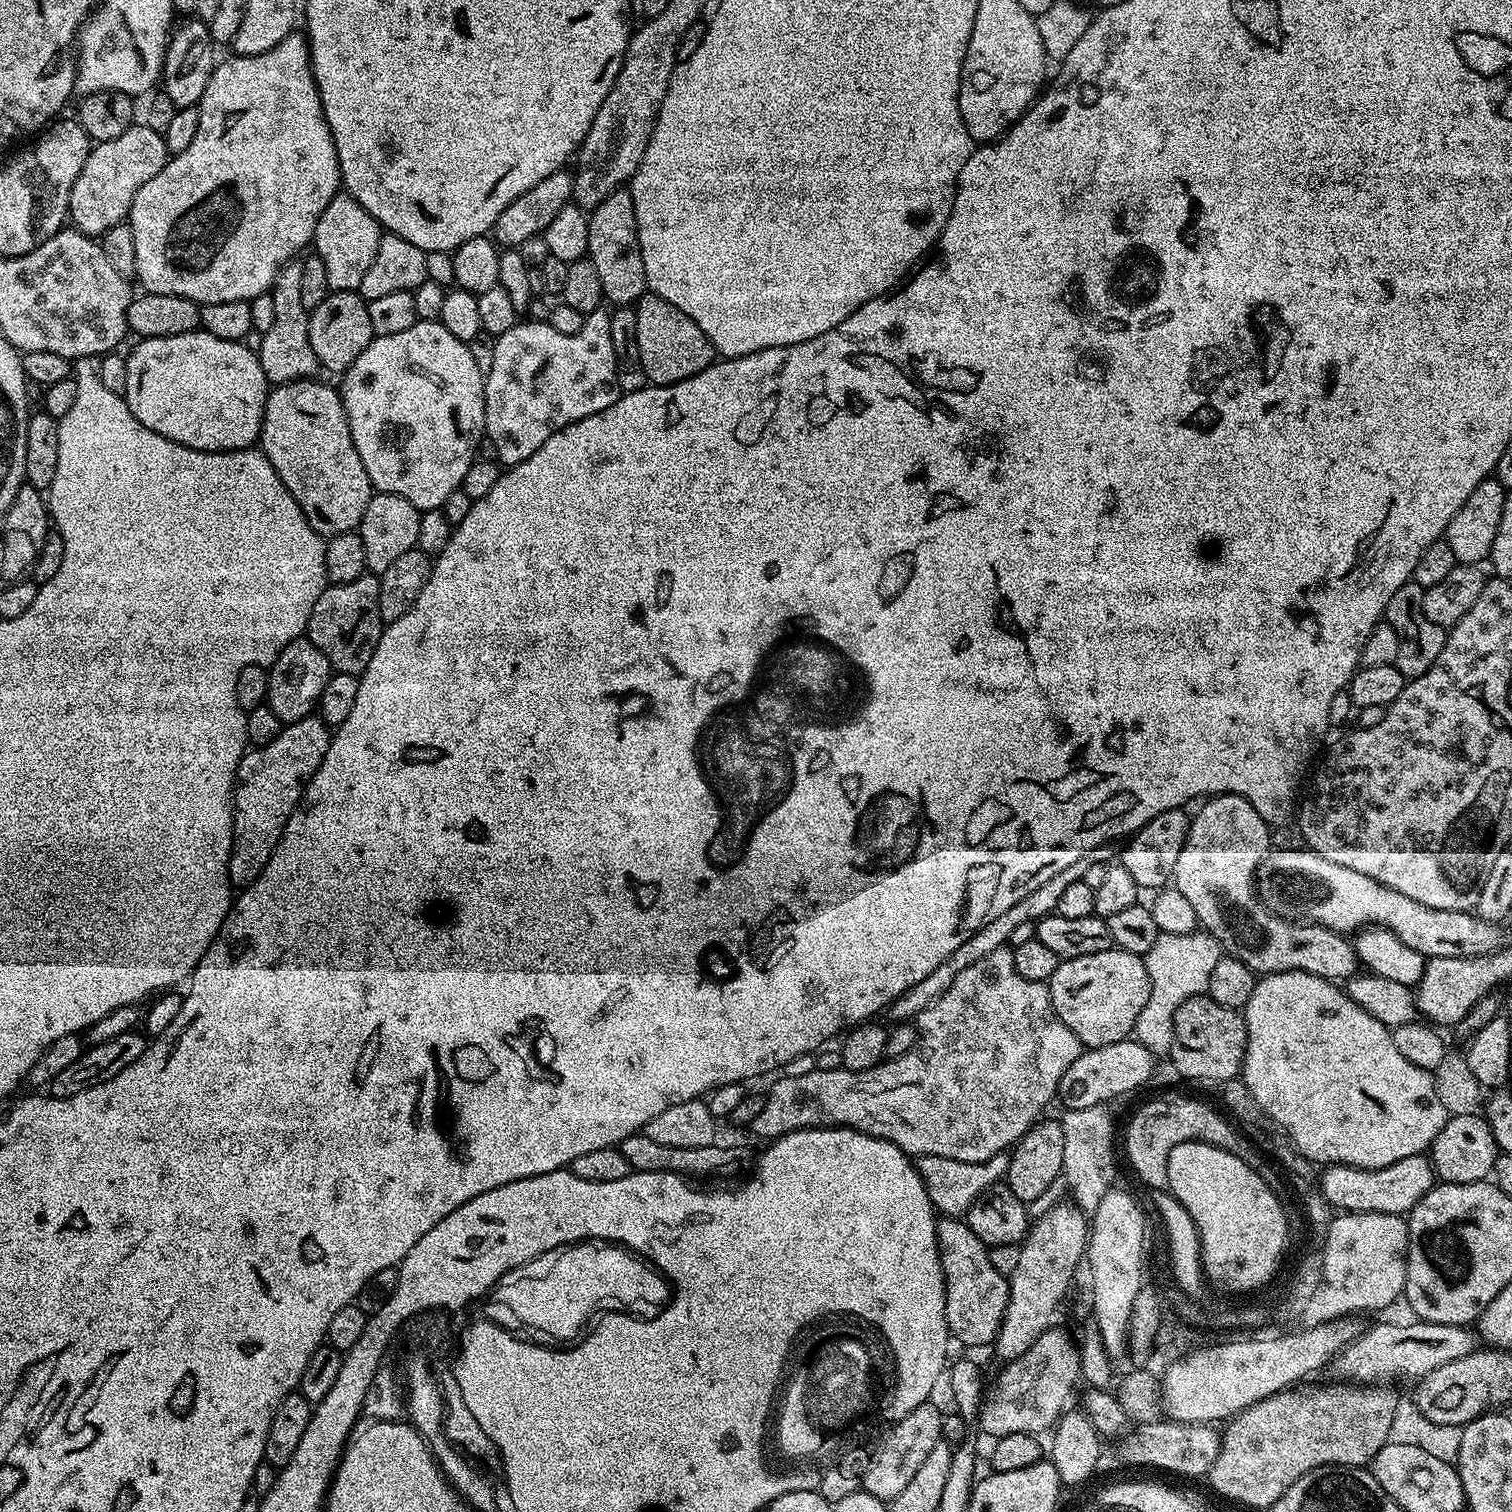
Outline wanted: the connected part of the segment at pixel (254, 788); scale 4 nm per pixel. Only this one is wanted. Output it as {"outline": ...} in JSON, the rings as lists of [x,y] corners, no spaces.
{"outline":[[[313,714],[293,724],[283,725],[274,742],[266,742],[245,751],[236,771],[236,786],[232,794],[232,853],[228,859],[228,877],[232,879],[233,885],[253,884],[262,870],[266,870],[266,862],[270,862],[270,854],[274,854],[290,814],[300,805],[305,784],[314,778],[318,766],[322,766],[322,758],[326,758],[331,741],[332,732],[327,722]]]}

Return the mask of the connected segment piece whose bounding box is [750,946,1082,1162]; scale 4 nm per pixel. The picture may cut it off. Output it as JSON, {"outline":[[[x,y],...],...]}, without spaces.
{"outline":[[[1005,946],[994,950],[994,954],[986,954],[986,958],[981,958],[979,962],[974,962],[974,966],[966,966],[950,982],[946,994],[938,998],[938,1002],[931,1004],[922,1014],[918,1014],[914,1021],[916,1025],[916,1047],[910,1049],[906,1054],[885,1059],[884,1063],[876,1068],[871,1068],[865,1072],[827,1072],[824,1068],[816,1068],[813,1072],[800,1072],[797,1076],[784,1076],[781,1080],[776,1080],[772,1084],[772,1089],[767,1089],[764,1097],[764,1105],[758,1113],[758,1118],[750,1125],[750,1132],[756,1136],[761,1136],[764,1142],[771,1142],[780,1136],[790,1134],[794,1130],[803,1128],[814,1128],[817,1126],[835,1126],[838,1128],[853,1128],[858,1130],[862,1137],[873,1140],[885,1140],[894,1146],[901,1148],[909,1157],[919,1158],[921,1156],[937,1156],[938,1158],[954,1158],[958,1162],[986,1162],[994,1158],[994,1154],[1008,1152],[1015,1145],[1017,1140],[1021,1140],[1025,1134],[1045,1115],[1044,1107],[1051,1100],[1057,1099],[1062,1082],[1062,1074],[1070,1070],[1070,1062],[1074,1062],[1080,1057],[1082,1045],[1080,1039],[1058,1018],[1058,1014],[1052,1005],[1050,990],[1045,982],[1030,982],[1030,978],[1022,978],[1018,970],[1014,970],[1014,954],[1012,948]]]}

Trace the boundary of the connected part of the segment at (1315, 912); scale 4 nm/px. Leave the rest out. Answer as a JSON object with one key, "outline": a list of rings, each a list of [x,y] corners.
{"outline":[[[1307,847],[1284,848],[1281,852],[1273,851],[1267,857],[1268,888],[1272,896],[1285,908],[1285,913],[1299,918],[1309,924],[1317,924],[1341,934],[1356,934],[1369,926],[1387,930],[1398,937],[1410,950],[1418,950],[1426,958],[1470,958],[1485,956],[1505,947],[1504,932],[1499,923],[1483,920],[1472,912],[1455,912],[1454,910],[1434,910],[1430,906],[1422,906],[1404,894],[1398,894],[1378,882],[1374,878],[1366,878],[1366,874],[1358,874],[1358,870],[1346,870],[1346,866],[1338,866],[1338,862],[1329,862],[1317,852]]]}

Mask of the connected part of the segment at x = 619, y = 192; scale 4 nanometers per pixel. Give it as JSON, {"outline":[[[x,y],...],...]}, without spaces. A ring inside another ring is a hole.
{"outline":[[[621,186],[612,191],[598,207],[591,209],[588,217],[590,226],[590,242],[588,256],[594,270],[598,270],[598,279],[602,282],[605,301],[612,306],[632,306],[641,296],[645,295],[648,283],[646,282],[646,266],[642,266],[642,250],[638,246],[638,230],[634,218],[634,198],[627,187]]]}

